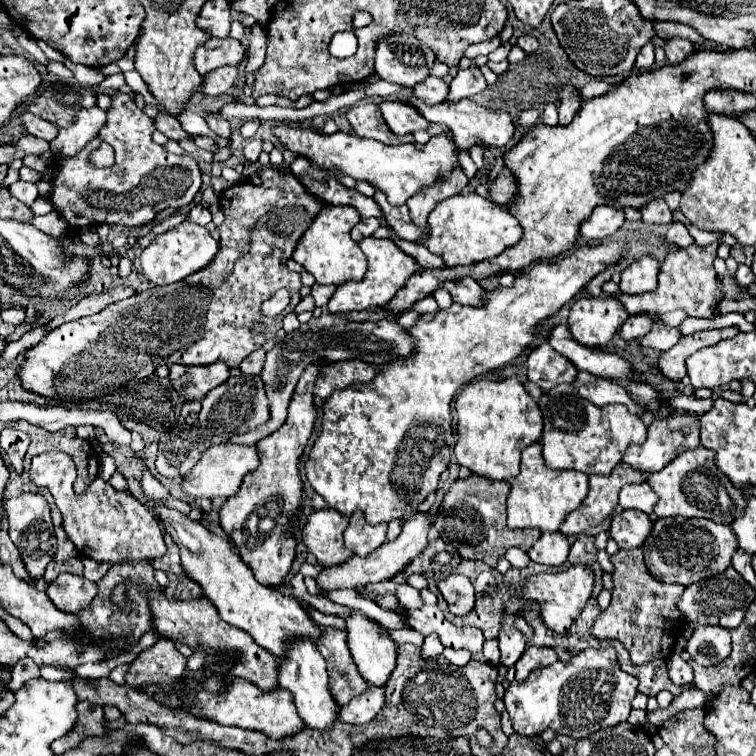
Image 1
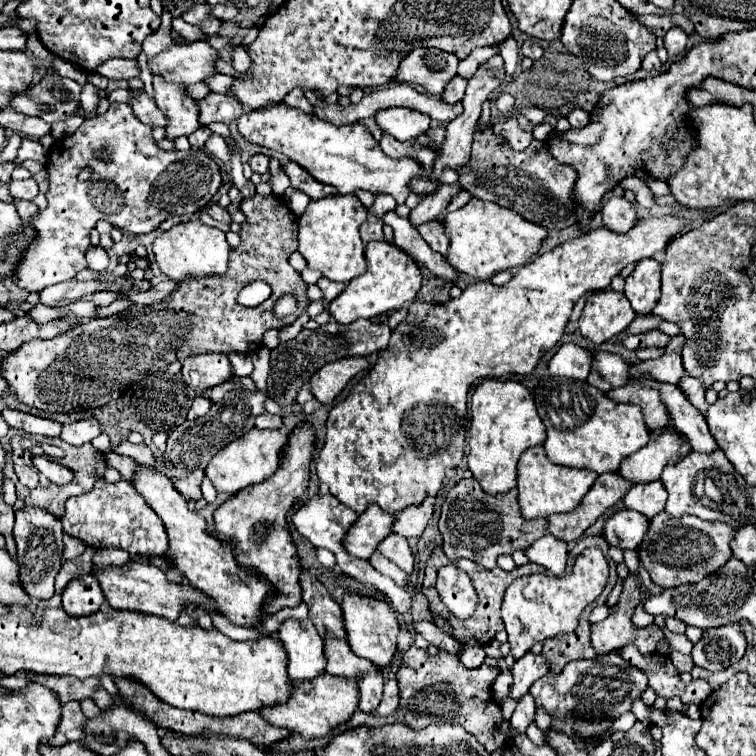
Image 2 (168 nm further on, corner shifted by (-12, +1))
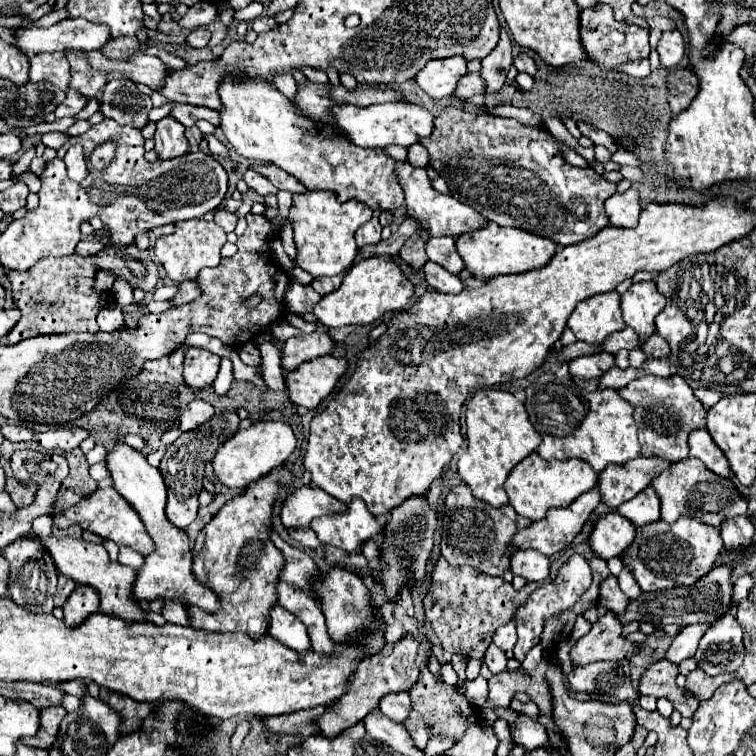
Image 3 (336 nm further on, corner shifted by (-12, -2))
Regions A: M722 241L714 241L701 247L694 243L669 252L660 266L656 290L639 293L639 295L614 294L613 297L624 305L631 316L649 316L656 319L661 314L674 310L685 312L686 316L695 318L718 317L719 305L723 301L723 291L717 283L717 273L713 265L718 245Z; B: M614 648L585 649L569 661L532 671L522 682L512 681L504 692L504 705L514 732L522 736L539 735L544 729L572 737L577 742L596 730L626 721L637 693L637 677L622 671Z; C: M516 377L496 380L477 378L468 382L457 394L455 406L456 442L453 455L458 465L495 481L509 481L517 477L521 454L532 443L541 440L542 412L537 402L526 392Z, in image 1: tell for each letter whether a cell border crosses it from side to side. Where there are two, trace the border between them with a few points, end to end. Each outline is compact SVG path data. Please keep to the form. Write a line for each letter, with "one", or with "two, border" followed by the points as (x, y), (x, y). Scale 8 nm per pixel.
A: one
B: one
C: one

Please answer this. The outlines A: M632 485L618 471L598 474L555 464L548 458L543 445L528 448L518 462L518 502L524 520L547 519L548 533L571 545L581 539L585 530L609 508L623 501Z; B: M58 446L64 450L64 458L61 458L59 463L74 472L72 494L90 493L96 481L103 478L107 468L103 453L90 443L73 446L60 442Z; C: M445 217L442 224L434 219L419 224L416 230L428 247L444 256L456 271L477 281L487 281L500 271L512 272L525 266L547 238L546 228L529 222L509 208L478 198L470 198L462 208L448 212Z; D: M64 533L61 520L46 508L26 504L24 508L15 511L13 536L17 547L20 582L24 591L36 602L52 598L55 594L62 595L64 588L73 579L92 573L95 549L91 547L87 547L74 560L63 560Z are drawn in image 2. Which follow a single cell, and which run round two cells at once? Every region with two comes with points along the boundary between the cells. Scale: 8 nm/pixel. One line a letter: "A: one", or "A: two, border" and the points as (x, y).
A: two, border (599, 474), (587, 493), (572, 511), (552, 514), (546, 518)
B: one
C: two, border (442, 224), (444, 234), (448, 240), (445, 256)
D: two, border (64, 560), (54, 578), (55, 593)

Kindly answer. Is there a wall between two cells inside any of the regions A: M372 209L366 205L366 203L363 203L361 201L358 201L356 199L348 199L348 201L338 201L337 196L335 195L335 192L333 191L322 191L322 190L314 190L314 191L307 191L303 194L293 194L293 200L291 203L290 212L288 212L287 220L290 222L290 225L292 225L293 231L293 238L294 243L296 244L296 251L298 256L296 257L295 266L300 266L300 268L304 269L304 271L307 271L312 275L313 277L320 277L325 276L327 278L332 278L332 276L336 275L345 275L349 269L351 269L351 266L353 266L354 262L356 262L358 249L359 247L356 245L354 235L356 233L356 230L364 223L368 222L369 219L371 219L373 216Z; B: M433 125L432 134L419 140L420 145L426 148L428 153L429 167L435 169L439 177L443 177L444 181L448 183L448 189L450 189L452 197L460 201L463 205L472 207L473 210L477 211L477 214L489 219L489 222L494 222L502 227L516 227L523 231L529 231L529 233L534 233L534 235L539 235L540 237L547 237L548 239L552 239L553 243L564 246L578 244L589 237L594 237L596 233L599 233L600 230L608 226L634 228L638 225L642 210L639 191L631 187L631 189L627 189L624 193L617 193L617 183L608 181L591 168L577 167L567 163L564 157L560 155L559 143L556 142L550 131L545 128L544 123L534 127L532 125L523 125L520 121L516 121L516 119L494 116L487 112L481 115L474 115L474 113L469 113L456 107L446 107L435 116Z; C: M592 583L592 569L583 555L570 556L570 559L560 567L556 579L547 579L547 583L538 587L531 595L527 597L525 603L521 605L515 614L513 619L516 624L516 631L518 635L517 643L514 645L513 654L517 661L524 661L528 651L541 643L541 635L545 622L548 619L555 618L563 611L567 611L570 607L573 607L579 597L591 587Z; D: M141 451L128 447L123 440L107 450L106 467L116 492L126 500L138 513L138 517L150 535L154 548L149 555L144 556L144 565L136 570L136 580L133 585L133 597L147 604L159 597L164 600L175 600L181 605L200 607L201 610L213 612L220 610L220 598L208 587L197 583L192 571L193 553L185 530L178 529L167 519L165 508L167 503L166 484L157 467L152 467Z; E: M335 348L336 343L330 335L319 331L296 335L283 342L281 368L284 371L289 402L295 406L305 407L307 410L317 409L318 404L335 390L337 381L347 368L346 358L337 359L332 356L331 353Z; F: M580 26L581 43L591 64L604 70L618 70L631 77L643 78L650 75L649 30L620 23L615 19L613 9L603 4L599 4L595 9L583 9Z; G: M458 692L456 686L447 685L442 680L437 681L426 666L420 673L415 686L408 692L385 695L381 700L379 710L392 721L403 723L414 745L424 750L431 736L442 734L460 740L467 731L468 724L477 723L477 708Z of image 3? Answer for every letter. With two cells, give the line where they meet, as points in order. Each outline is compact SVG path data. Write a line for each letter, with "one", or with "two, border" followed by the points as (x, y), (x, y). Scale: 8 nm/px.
A: one
B: two, border (616, 193), (614, 192), (604, 202), (604, 209), (610, 225)
C: one
D: one
E: two, border (330, 354), (312, 358), (302, 362), (293, 370), (284, 372)
F: two, border (647, 58), (638, 58), (624, 62), (616, 69)
G: two, border (408, 692), (411, 700), (411, 710), (404, 722)

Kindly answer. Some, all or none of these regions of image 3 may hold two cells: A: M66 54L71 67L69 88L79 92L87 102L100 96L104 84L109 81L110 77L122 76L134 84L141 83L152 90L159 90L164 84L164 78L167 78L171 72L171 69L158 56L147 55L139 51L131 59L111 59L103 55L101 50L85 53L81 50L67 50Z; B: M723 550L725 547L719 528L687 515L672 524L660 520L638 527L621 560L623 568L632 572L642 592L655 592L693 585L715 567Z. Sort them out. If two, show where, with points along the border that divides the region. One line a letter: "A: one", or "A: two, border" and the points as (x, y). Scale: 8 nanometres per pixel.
A: two, border (84, 53), (87, 62), (94, 69), (103, 71), (109, 77)
B: one

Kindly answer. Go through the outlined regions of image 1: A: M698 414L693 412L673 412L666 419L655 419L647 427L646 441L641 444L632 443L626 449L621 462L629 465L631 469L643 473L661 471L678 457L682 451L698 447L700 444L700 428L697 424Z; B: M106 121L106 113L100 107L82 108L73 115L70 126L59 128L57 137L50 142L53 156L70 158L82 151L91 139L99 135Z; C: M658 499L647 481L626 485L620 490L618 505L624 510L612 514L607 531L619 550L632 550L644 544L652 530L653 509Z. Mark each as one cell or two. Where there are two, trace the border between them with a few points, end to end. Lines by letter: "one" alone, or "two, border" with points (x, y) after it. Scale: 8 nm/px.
A: one
B: one
C: two, border (624, 510), (637, 509), (653, 517)

